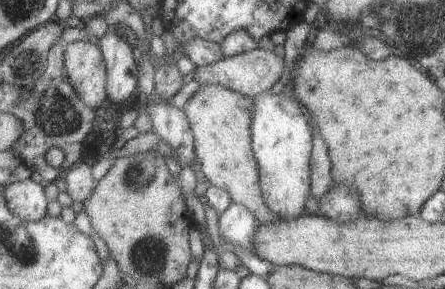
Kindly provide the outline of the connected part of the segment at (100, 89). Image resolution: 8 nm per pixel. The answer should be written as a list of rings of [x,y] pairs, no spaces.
[[[93,39],[89,41],[75,41],[69,44],[65,51],[66,67],[71,80],[71,84],[77,91],[82,101],[85,101],[90,107],[96,109],[107,100],[107,61],[105,60],[102,48],[96,47]]]

